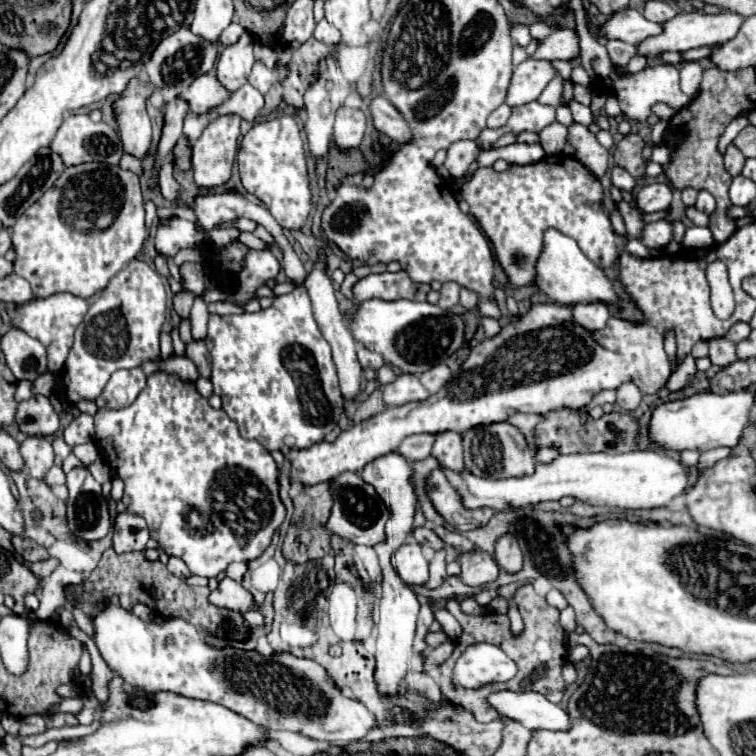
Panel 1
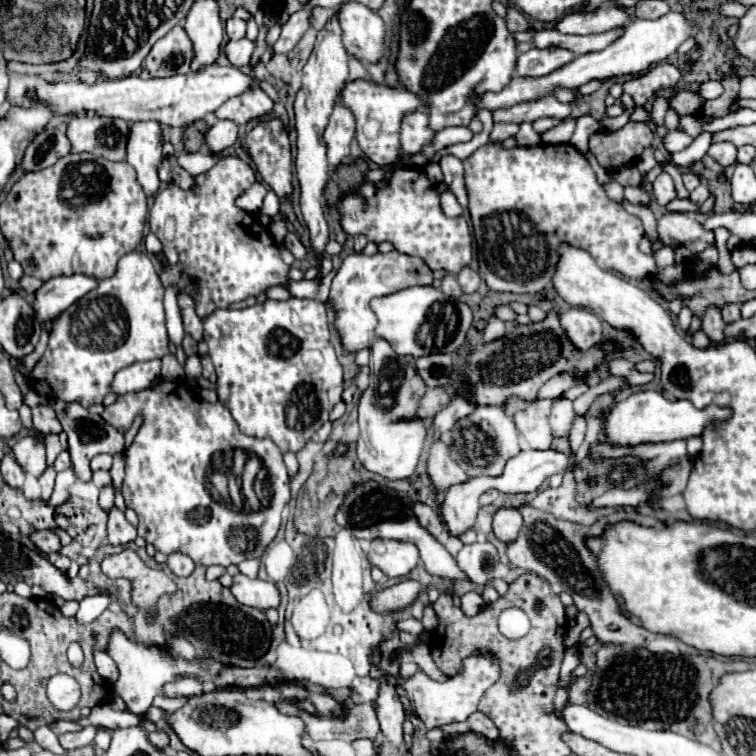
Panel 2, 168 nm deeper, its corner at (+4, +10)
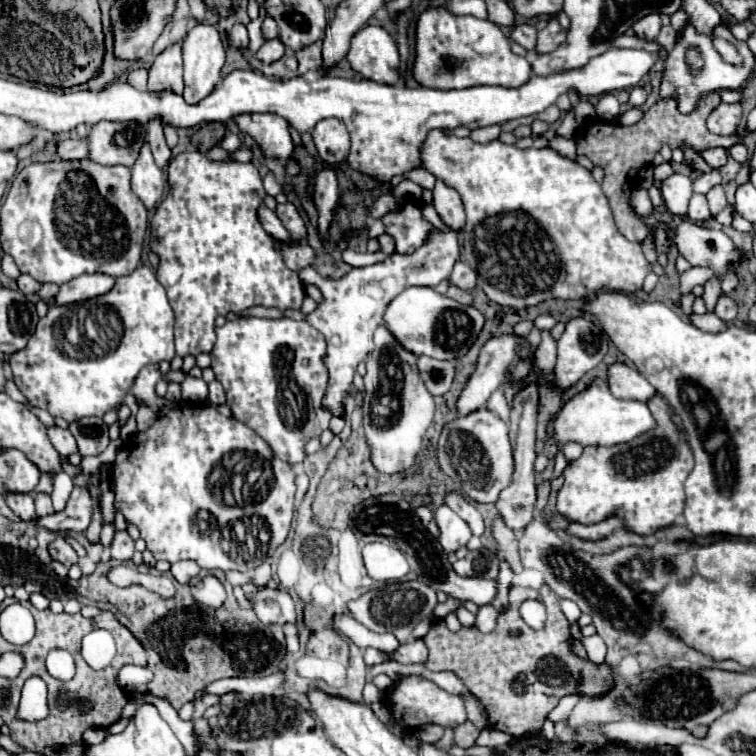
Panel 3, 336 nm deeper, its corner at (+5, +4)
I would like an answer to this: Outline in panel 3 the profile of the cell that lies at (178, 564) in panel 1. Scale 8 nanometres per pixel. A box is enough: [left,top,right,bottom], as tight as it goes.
[171,560,201,584]

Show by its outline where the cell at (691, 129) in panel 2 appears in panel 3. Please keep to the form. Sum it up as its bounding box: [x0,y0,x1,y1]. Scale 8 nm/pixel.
[703,148,727,168]

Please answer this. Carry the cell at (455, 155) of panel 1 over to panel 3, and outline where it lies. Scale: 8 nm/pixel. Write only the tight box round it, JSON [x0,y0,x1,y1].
[433,180,465,230]

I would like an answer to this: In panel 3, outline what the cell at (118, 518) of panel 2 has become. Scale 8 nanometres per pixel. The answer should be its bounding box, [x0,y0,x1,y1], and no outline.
[109,530,135,560]

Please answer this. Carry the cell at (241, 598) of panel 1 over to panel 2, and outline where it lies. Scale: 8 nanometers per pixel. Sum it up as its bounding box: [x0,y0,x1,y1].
[230,574,280,610]

